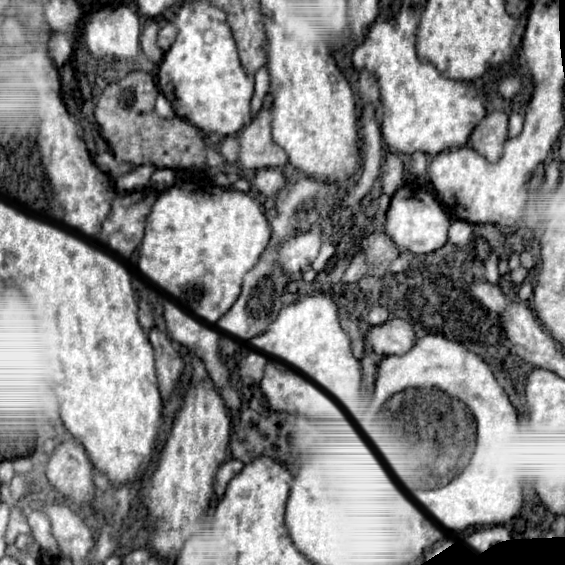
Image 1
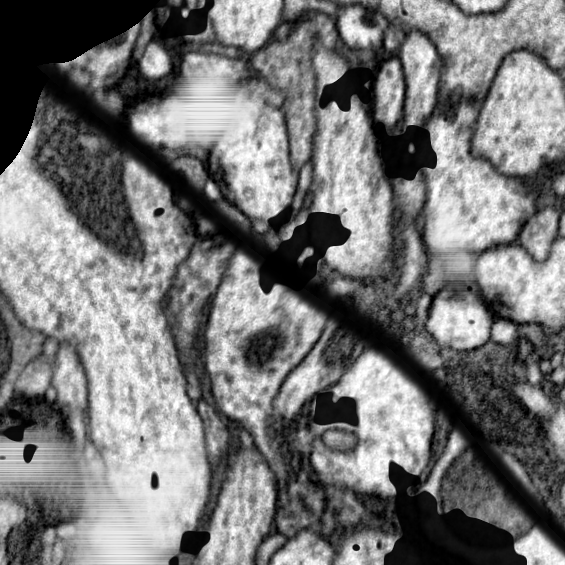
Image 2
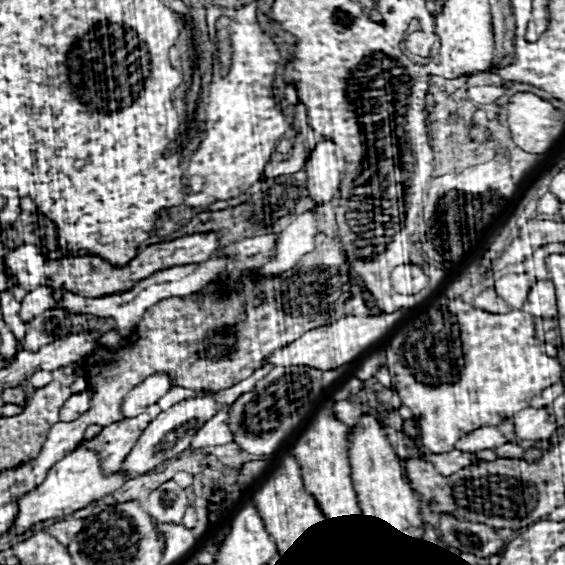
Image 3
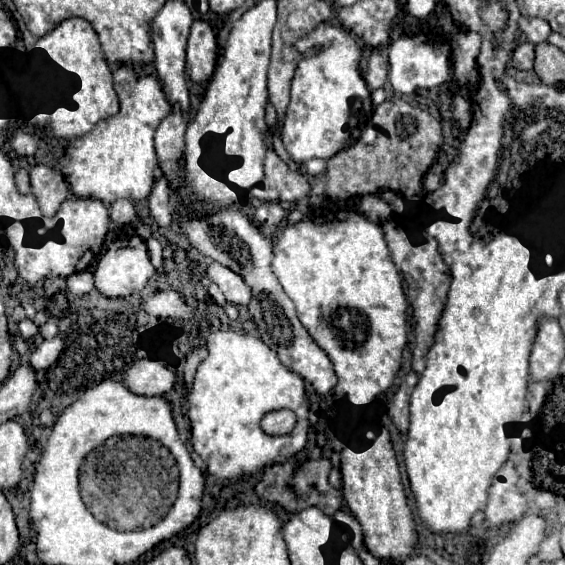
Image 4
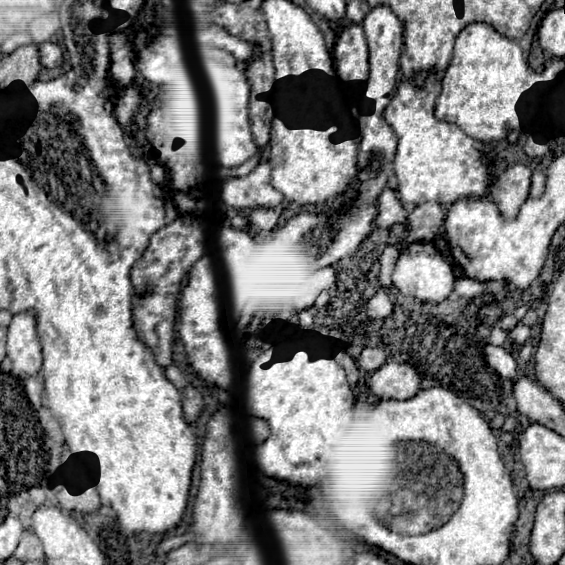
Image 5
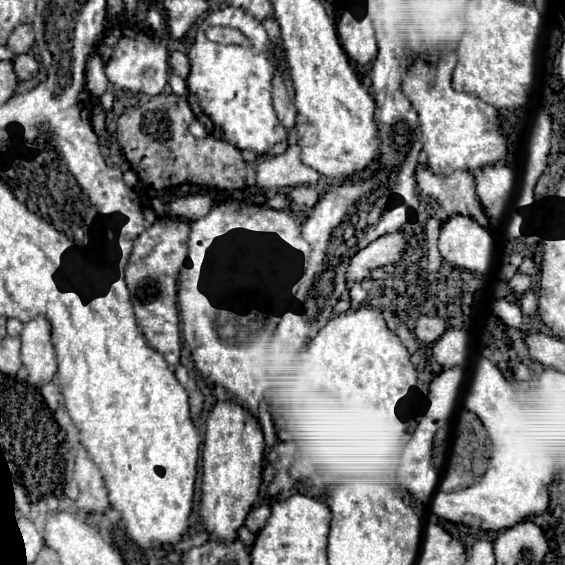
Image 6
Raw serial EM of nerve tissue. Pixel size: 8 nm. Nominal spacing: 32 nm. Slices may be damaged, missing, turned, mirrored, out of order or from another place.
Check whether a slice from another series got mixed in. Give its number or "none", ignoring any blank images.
3

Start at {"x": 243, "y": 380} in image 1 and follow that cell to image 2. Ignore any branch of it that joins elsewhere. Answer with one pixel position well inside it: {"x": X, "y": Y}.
{"x": 301, "y": 444}

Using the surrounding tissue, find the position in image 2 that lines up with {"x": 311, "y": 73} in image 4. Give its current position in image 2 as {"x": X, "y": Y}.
{"x": 269, "y": 128}

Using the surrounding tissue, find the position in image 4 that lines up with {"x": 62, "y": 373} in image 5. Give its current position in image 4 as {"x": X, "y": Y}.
{"x": 509, "y": 375}

